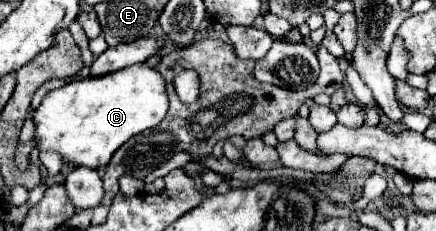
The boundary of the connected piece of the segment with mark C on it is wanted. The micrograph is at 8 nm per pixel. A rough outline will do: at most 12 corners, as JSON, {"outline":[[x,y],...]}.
{"outline":[[162,40],[108,48],[34,112],[36,148],[98,170],[168,110],[140,62]]}

